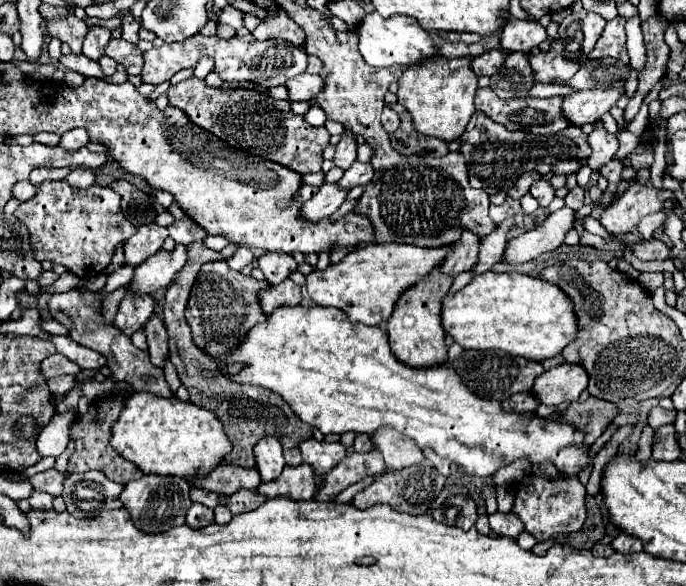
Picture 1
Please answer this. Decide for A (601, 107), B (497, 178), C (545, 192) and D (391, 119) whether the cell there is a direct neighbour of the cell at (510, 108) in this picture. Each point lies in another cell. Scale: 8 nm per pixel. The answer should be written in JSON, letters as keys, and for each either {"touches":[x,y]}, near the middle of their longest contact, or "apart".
{"A":{"touches":[564,114]},"B":{"touches":[519,130]},"C":"apart","D":"apart"}

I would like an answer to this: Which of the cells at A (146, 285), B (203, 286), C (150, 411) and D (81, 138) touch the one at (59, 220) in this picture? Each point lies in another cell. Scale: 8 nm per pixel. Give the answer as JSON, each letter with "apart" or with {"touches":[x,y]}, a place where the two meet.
{"A":"apart","B":"apart","C":"apart","D":"apart"}

